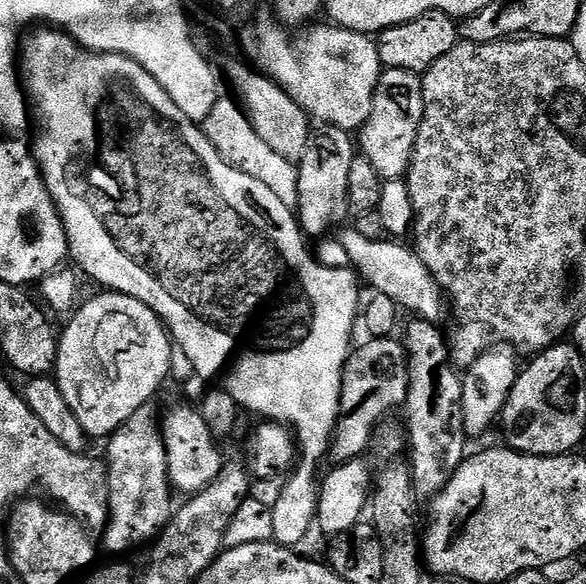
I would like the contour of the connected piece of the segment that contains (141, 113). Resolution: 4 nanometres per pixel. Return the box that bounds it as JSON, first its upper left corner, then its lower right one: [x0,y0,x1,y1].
[21,26,361,549]

